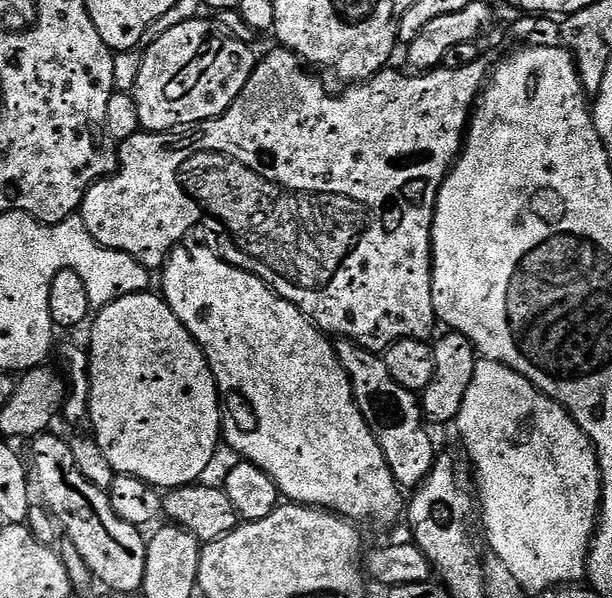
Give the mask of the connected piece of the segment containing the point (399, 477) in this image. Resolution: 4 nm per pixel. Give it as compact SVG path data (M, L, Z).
M339 339L335 343L336 356L352 383L352 393L362 418L370 426L382 454L392 471L392 477L404 490L415 490L432 473L438 448L432 445L421 401L417 393L403 388L390 374L383 355L363 348L352 340Z

